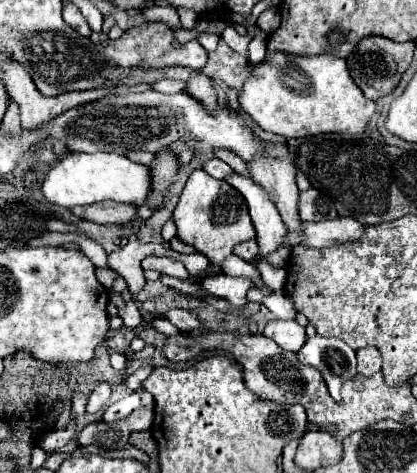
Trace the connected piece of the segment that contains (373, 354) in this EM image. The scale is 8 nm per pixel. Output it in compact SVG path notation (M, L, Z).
M368 346L368 348L362 348L356 352L358 354L358 374L360 376L372 376L380 370L382 366L382 358L380 358L380 352L374 350L374 346Z

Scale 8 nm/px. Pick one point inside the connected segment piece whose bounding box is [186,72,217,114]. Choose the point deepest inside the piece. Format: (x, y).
(200, 86)

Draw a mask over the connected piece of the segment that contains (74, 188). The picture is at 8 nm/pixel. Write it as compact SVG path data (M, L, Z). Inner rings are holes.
M74 152L62 156L62 160L58 160L58 164L50 168L44 182L40 184L40 190L50 204L62 208L88 206L104 200L130 202L142 206L152 190L152 176L148 166L132 162L128 156L118 152L94 152L94 154Z

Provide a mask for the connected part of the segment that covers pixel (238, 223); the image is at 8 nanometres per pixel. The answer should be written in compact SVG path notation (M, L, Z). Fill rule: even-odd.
M202 168L190 174L174 208L174 222L178 226L178 238L194 246L198 252L206 254L214 266L220 266L222 260L232 254L232 248L236 244L256 238L244 196L228 182L212 178Z

